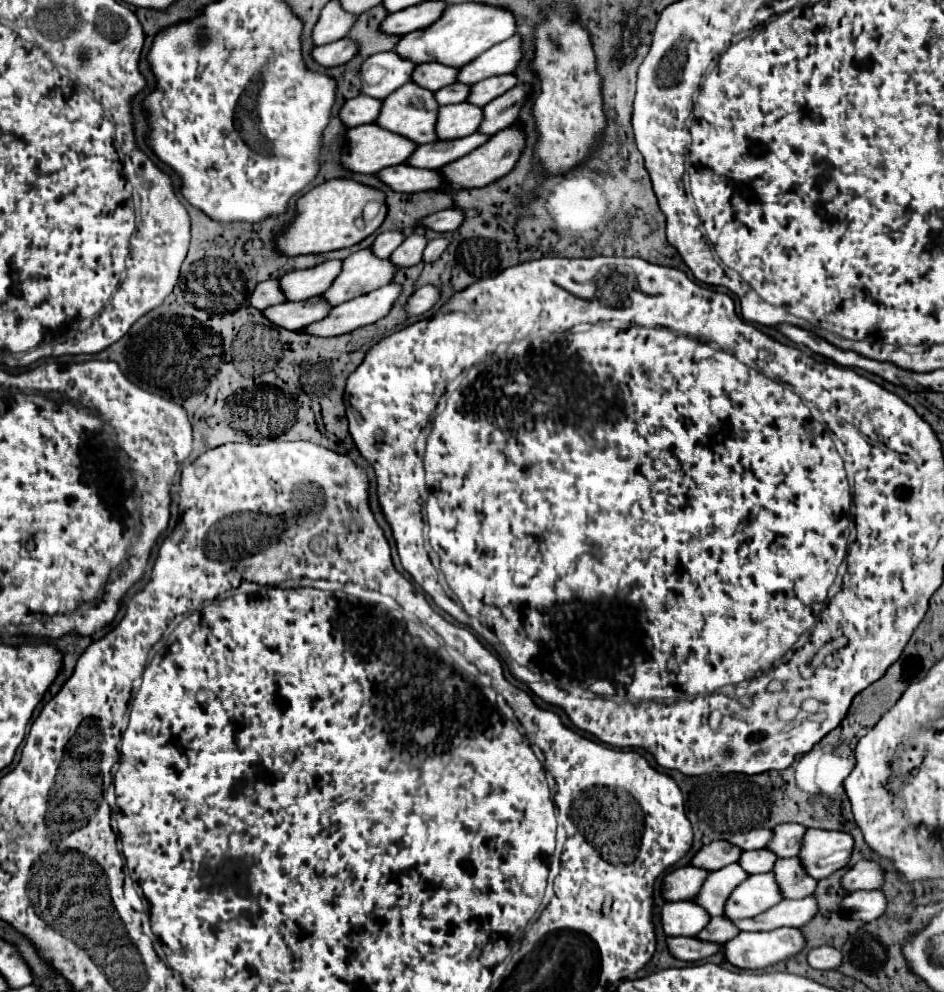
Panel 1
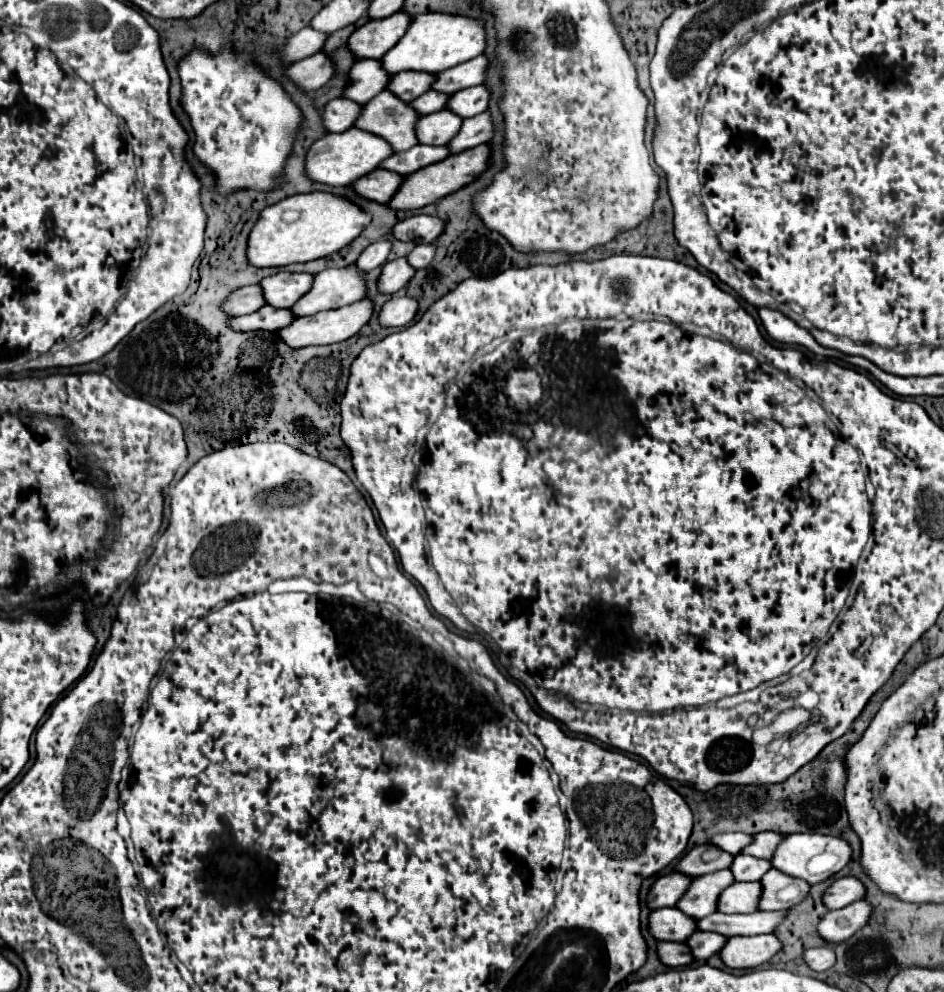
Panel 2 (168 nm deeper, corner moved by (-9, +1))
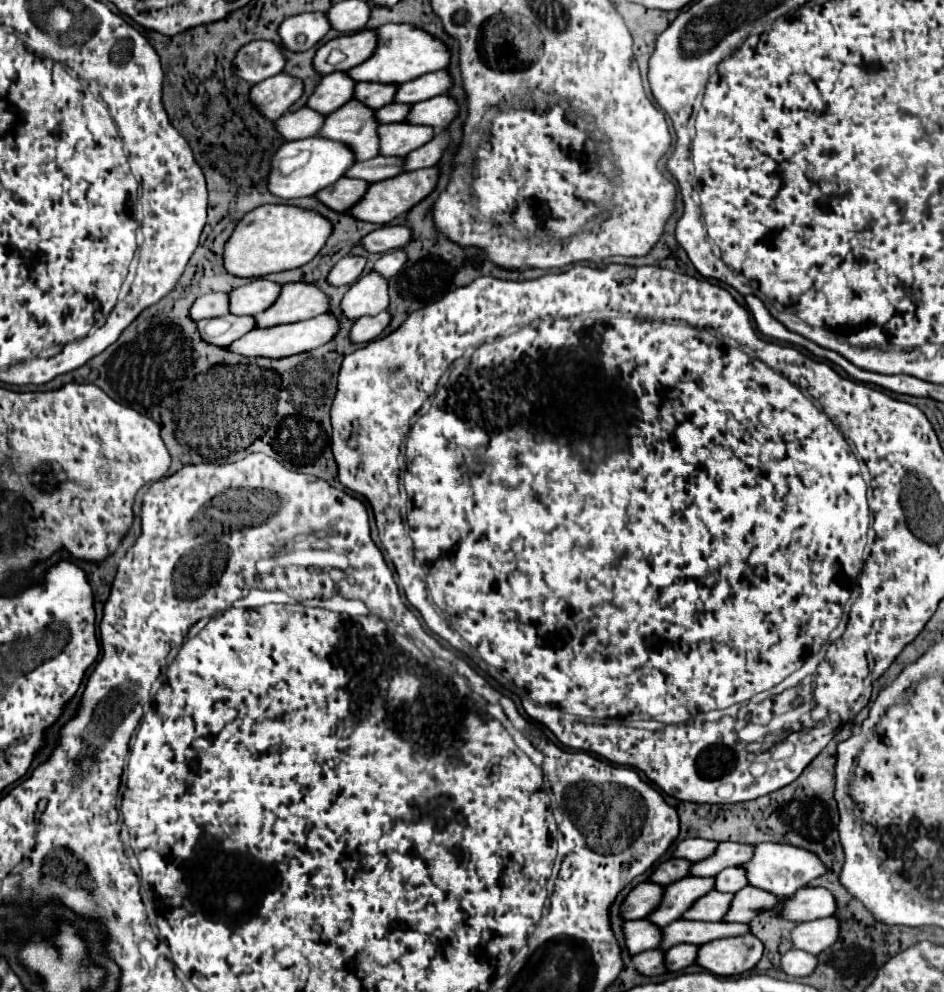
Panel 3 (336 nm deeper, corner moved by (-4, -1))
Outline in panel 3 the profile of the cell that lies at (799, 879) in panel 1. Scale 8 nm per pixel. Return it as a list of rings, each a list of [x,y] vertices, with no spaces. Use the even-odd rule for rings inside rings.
[[[753,885],[743,887],[739,893],[735,893],[735,899],[731,903],[729,913],[723,921],[737,921],[737,923],[749,923],[753,917],[757,917],[761,911],[773,909],[777,905],[777,897],[771,893],[763,893],[763,889],[755,889]]]

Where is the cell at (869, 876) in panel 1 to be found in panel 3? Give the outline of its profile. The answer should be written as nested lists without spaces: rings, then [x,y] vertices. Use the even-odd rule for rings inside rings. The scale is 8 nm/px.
[[[803,887],[785,903],[787,905],[781,911],[783,917],[797,923],[829,917],[837,909],[835,897],[831,897],[831,891],[821,887]]]

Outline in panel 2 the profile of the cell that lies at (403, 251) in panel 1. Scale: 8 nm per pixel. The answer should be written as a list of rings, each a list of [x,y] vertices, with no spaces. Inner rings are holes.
[[[404,257],[384,263],[382,273],[378,277],[378,291],[382,295],[398,293],[402,287],[408,285],[408,279],[412,279],[412,275],[414,275],[414,267],[410,267]]]

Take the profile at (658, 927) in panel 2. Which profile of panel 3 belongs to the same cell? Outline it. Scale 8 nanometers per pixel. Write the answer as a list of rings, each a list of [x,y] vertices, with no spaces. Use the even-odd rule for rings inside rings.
[[[637,919],[637,921],[625,921],[625,939],[627,939],[627,949],[631,955],[637,955],[647,949],[657,949],[659,941],[663,941],[661,927],[647,919]]]

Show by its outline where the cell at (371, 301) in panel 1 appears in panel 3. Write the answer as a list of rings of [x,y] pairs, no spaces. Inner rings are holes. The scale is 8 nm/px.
[[[323,313],[323,315],[307,319],[307,321],[297,321],[297,323],[289,323],[289,325],[275,325],[275,327],[267,327],[267,329],[253,329],[247,335],[243,335],[241,339],[233,341],[229,345],[229,349],[239,355],[245,355],[245,357],[281,359],[281,357],[289,357],[289,355],[317,349],[317,347],[333,341],[337,337],[339,329],[341,329],[339,319],[335,319],[335,315],[331,315],[331,313]]]

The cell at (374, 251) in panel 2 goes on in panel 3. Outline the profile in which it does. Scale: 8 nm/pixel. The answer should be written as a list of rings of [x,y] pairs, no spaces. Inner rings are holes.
[[[343,257],[339,261],[339,265],[335,265],[329,273],[329,283],[339,287],[339,285],[351,285],[359,279],[363,267],[365,267],[367,259],[365,257]]]

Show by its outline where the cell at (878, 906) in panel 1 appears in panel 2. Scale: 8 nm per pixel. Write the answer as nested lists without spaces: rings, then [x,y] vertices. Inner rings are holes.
[[[864,899],[856,901],[856,903],[848,905],[848,907],[828,911],[824,915],[824,919],[820,921],[820,925],[818,925],[818,935],[828,945],[844,943],[856,931],[860,931],[860,927],[864,927],[870,913],[872,913],[872,909],[868,907],[868,903],[864,903]]]

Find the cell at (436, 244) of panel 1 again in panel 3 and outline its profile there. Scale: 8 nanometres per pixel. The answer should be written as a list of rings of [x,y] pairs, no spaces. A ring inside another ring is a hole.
[[[397,249],[397,251],[391,251],[391,253],[385,253],[377,263],[375,263],[375,271],[381,273],[383,277],[393,277],[399,273],[399,269],[407,263],[407,253],[403,249]]]

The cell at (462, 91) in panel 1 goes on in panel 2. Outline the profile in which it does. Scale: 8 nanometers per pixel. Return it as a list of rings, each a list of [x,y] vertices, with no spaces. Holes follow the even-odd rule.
[[[426,91],[424,95],[410,101],[410,107],[418,115],[430,115],[430,113],[436,113],[436,111],[444,109],[446,101],[448,101],[448,95],[436,95],[436,91]]]

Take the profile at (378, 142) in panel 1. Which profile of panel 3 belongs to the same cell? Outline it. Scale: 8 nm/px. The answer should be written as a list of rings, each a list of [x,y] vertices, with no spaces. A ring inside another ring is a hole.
[[[311,137],[289,141],[273,155],[271,173],[269,173],[269,191],[281,199],[295,199],[305,195],[315,195],[319,189],[325,189],[345,177],[347,169],[355,165],[355,153],[337,141],[325,137]]]

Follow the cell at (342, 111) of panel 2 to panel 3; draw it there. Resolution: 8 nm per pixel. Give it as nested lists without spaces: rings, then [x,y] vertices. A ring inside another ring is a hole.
[[[301,107],[295,113],[285,113],[275,121],[277,131],[285,137],[285,141],[295,141],[295,139],[307,139],[307,137],[317,137],[319,129],[323,127],[325,115],[315,113],[313,109]]]

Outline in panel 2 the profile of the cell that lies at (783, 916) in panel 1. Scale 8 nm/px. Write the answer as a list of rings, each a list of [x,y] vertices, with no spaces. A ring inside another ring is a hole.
[[[754,911],[748,915],[724,915],[712,913],[708,917],[696,919],[698,931],[714,931],[724,937],[734,935],[762,935],[772,933],[776,923],[784,919],[786,913],[782,911]]]

